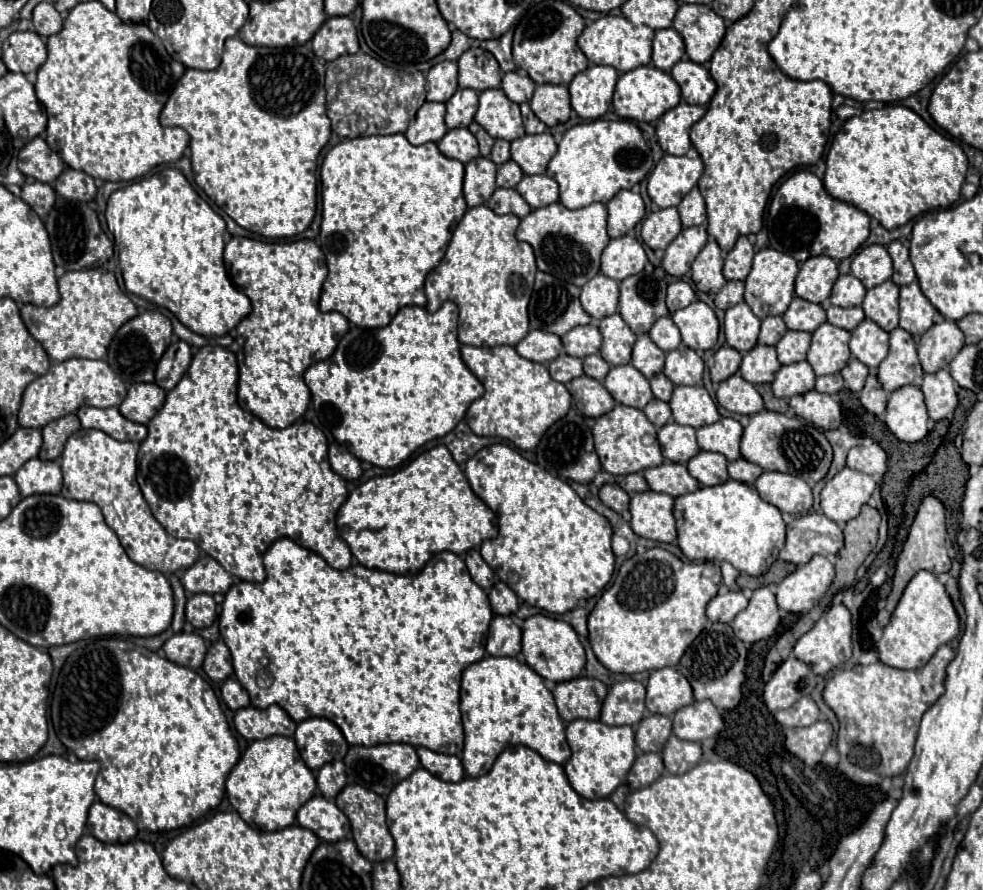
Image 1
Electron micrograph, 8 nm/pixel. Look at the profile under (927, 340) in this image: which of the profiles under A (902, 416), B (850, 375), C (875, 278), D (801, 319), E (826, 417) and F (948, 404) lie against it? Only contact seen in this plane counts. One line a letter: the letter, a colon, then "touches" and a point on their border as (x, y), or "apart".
A: apart
B: apart
C: apart
D: apart
E: apart
F: touches (936, 371)

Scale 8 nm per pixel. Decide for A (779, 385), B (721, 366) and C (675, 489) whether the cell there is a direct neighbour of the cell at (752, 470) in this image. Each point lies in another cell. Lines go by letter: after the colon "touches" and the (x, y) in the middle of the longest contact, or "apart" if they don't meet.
A: apart
B: apart
C: apart

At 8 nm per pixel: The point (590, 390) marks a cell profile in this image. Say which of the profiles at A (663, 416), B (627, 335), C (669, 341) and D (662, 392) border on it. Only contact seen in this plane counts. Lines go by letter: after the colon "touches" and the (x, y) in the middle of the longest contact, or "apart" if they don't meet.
A: apart
B: apart
C: apart
D: apart

